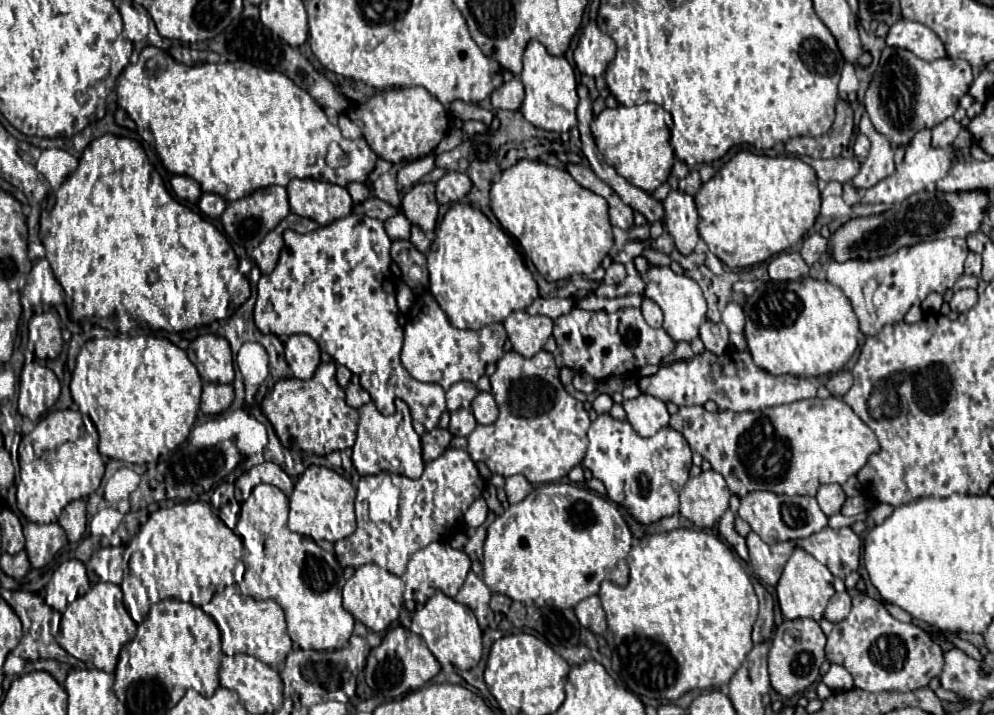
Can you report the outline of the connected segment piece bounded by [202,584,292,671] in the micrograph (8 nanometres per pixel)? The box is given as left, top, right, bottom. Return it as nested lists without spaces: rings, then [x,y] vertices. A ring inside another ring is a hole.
[[[234,584],[216,593],[210,603],[202,606],[202,609],[216,621],[222,637],[222,651],[226,655],[246,653],[260,659],[262,663],[270,665],[276,671],[284,667],[284,659],[292,651],[292,641],[286,633],[284,611],[276,601],[272,599],[254,601],[252,597],[244,597],[238,586]]]

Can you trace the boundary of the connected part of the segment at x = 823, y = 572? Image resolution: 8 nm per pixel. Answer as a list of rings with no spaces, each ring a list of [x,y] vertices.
[[[796,547],[792,557],[788,559],[788,563],[784,565],[784,573],[776,585],[778,591],[778,603],[784,617],[786,619],[800,619],[800,617],[810,617],[820,621],[822,613],[828,605],[828,599],[834,595],[834,587],[832,587],[834,575],[828,571],[826,565],[822,565],[820,561],[816,561],[810,553],[806,553],[804,549]]]

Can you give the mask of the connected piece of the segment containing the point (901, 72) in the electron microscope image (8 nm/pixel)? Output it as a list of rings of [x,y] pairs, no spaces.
[[[886,47],[872,75],[864,105],[874,129],[886,135],[894,149],[906,147],[918,131],[932,129],[956,113],[960,97],[968,93],[972,79],[970,63],[964,59],[936,59],[928,63],[918,59],[912,51]]]

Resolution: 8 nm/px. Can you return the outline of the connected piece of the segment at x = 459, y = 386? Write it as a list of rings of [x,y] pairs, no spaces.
[[[460,381],[454,383],[448,391],[446,391],[446,403],[448,403],[448,411],[456,411],[456,409],[470,409],[472,399],[478,395],[478,389],[474,383],[470,381]]]

